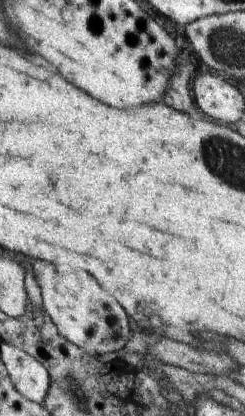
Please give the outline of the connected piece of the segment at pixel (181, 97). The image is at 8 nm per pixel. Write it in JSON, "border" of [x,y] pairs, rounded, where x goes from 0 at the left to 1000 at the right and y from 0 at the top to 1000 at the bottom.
{"border":[[[731,144],[665,243],[694,260],[800,286],[800,281],[820,281],[824,274],[784,243],[784,224],[776,224],[780,166],[771,151]]]}

